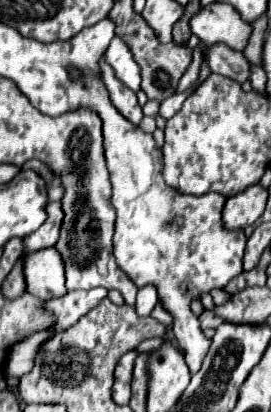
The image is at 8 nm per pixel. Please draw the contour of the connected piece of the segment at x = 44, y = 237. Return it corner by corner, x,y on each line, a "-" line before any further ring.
60,201
50,203
48,209
46,209
46,213
48,213
48,219
44,221
44,225
40,229
36,229
34,233
30,233
30,237
24,239
24,251
26,253
32,253
32,251
38,251
38,249
56,245
58,235
60,235
62,217
64,217

